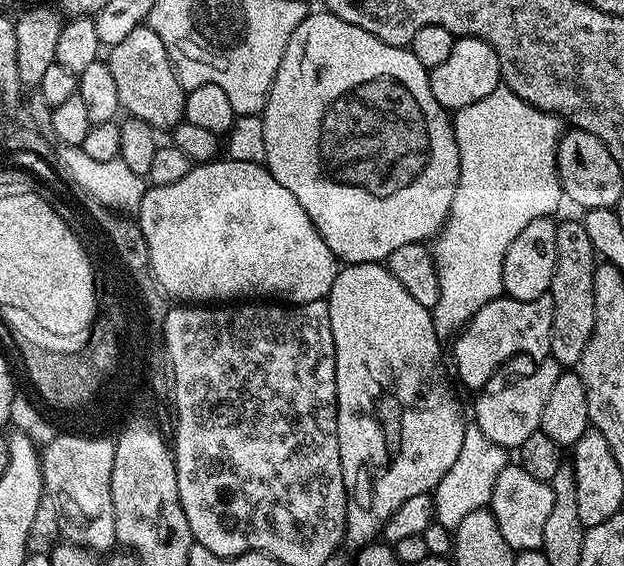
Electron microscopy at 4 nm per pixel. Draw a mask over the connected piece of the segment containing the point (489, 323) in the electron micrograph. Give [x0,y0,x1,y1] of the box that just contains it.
[450,293,554,392]

